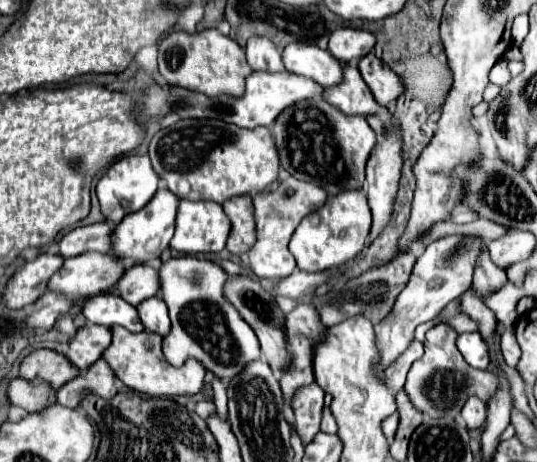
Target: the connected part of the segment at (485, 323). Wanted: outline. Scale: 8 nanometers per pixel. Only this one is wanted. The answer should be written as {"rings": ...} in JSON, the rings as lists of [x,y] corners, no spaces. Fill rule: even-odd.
{"rings":[[[469,289],[461,295],[461,309],[463,313],[467,313],[471,319],[475,319],[479,323],[479,333],[483,335],[483,339],[487,341],[489,345],[489,351],[491,351],[491,333],[497,325],[497,319],[493,317],[493,311],[489,311],[489,307],[485,307],[485,303],[481,299],[475,297],[475,293]]]}

